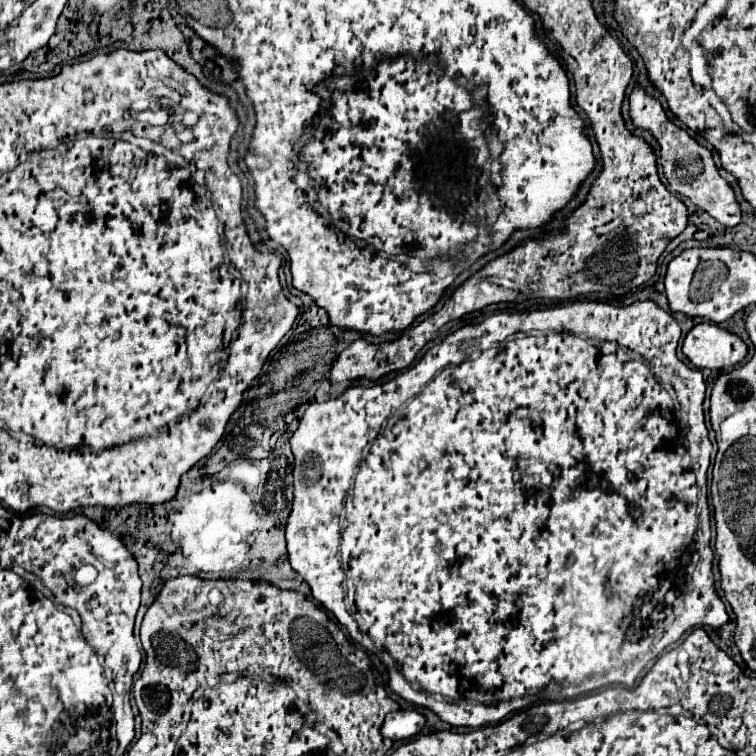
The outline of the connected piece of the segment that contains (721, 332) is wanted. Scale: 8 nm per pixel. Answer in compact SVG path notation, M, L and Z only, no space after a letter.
M701 322L687 332L683 340L683 354L697 368L721 370L739 364L747 356L747 344L737 334L717 324Z

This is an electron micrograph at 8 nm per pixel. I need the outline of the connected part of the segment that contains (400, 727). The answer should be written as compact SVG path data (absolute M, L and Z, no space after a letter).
M397 710L387 714L381 732L389 740L407 740L413 738L415 734L421 732L425 724L425 716L415 712L415 710Z

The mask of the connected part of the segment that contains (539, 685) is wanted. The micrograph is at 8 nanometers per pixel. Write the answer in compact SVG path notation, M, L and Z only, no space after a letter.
M637 300L629 306L611 306L600 301L571 301L554 308L522 312L501 312L489 316L481 323L469 324L459 328L457 332L449 334L443 344L433 346L423 354L423 358L411 366L407 372L397 374L395 378L375 384L375 386L349 386L341 396L329 398L327 402L313 402L305 410L299 428L291 436L291 450L295 456L295 498L293 498L291 516L285 526L287 534L287 552L291 568L309 584L313 598L329 610L341 626L347 628L349 636L363 646L365 650L381 656L387 654L387 674L389 674L389 688L399 694L405 702L423 706L433 710L441 720L449 722L451 726L471 726L481 728L489 722L499 722L507 716L509 710L503 710L505 714L497 714L497 708L501 702L509 702L523 696L553 696L557 700L573 698L577 694L585 694L603 686L621 684L631 688L639 676L639 672L661 652L665 652L667 646L675 644L685 630L693 626L723 626L729 620L724 602L721 602L715 578L713 578L713 550L709 546L709 534L711 534L711 518L709 518L709 506L707 503L707 470L710 465L710 453L712 444L709 439L709 431L703 418L703 400L705 400L706 381L699 370L687 368L677 358L677 342L679 342L681 330L675 318L661 310L653 300Z

